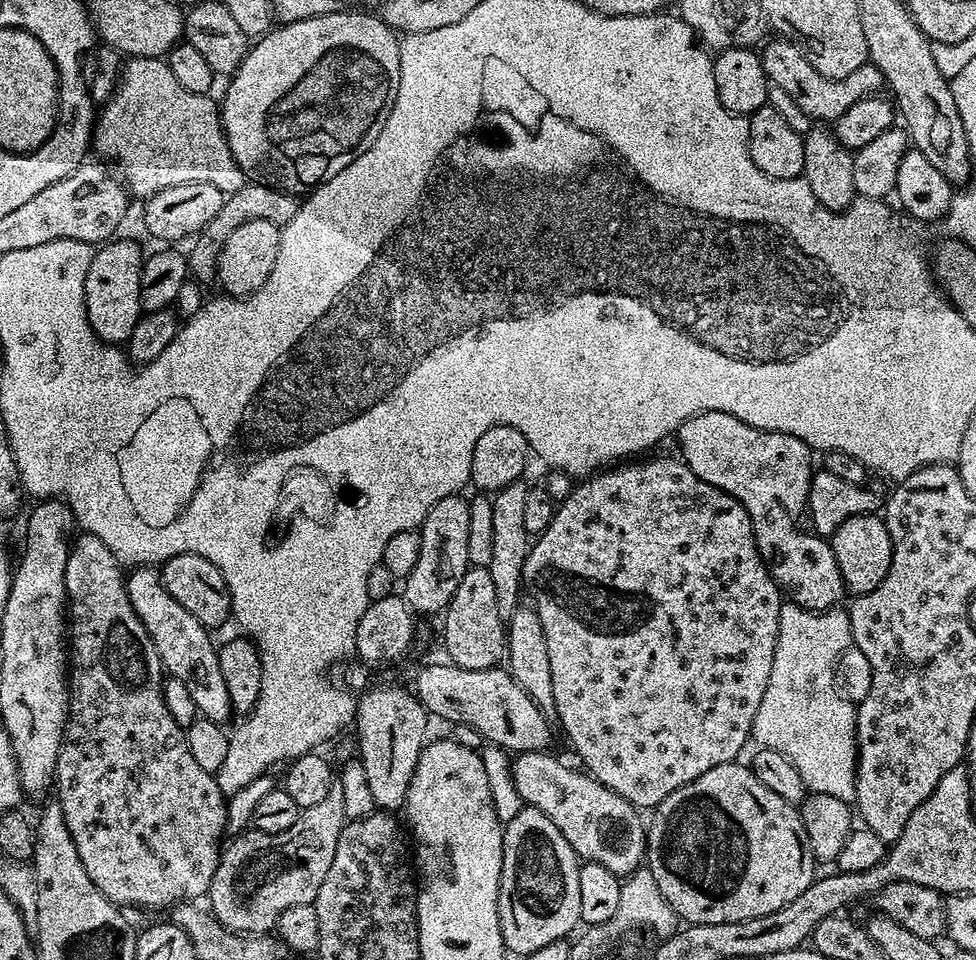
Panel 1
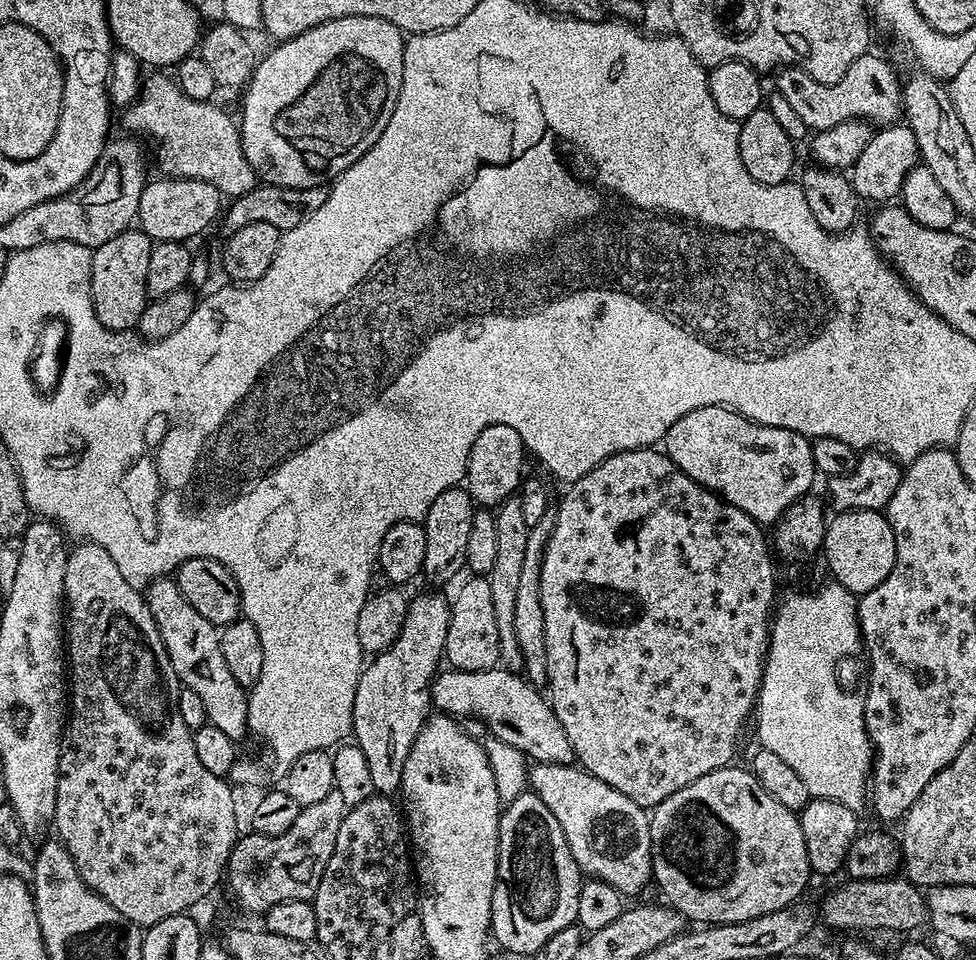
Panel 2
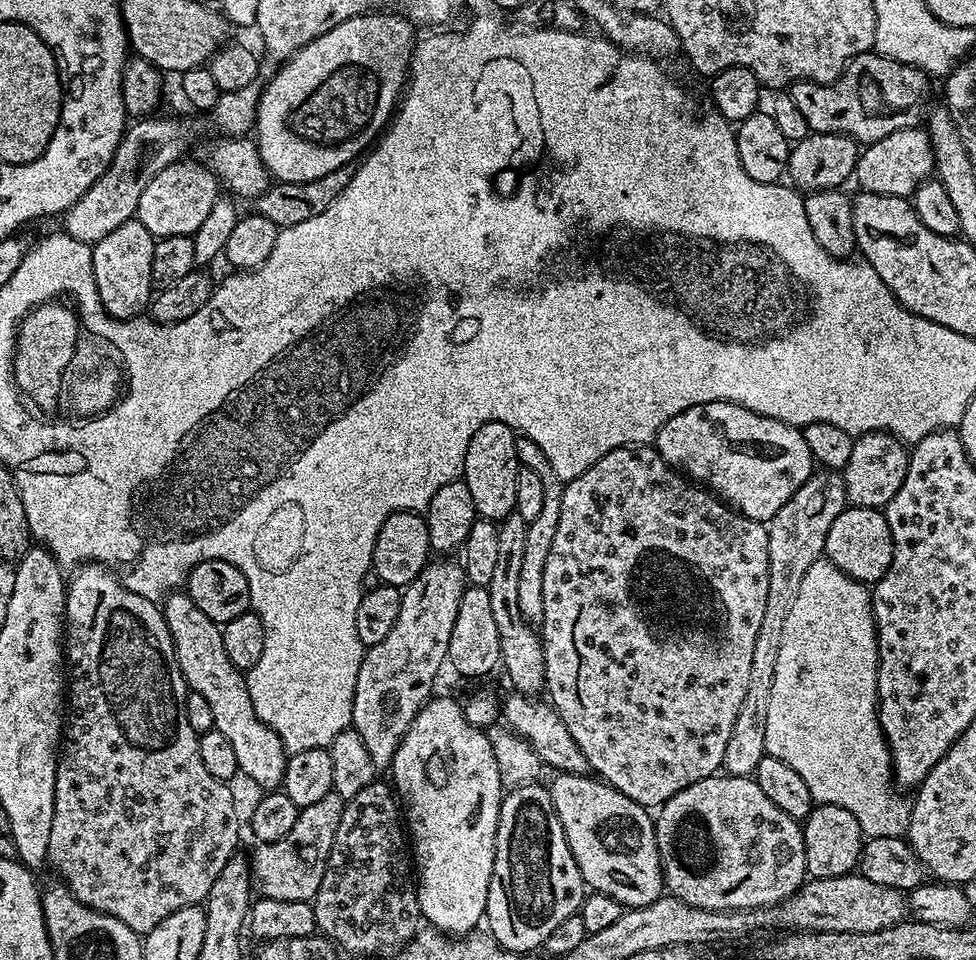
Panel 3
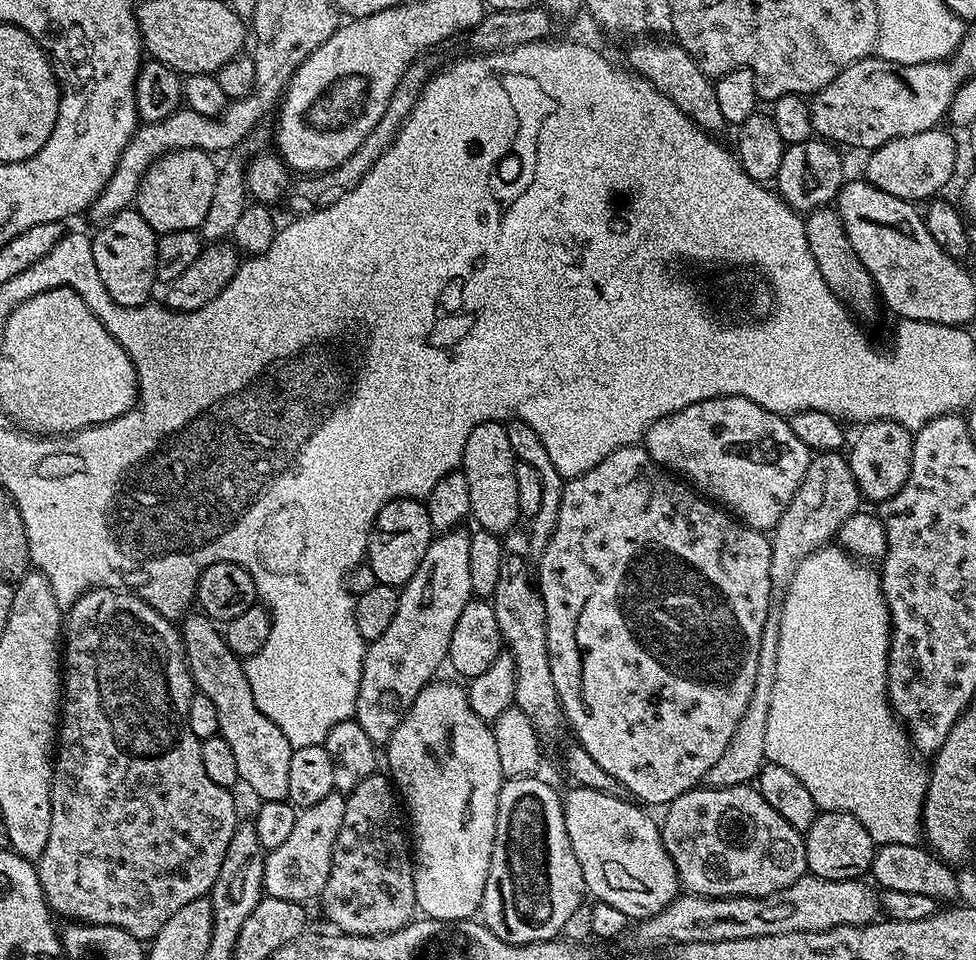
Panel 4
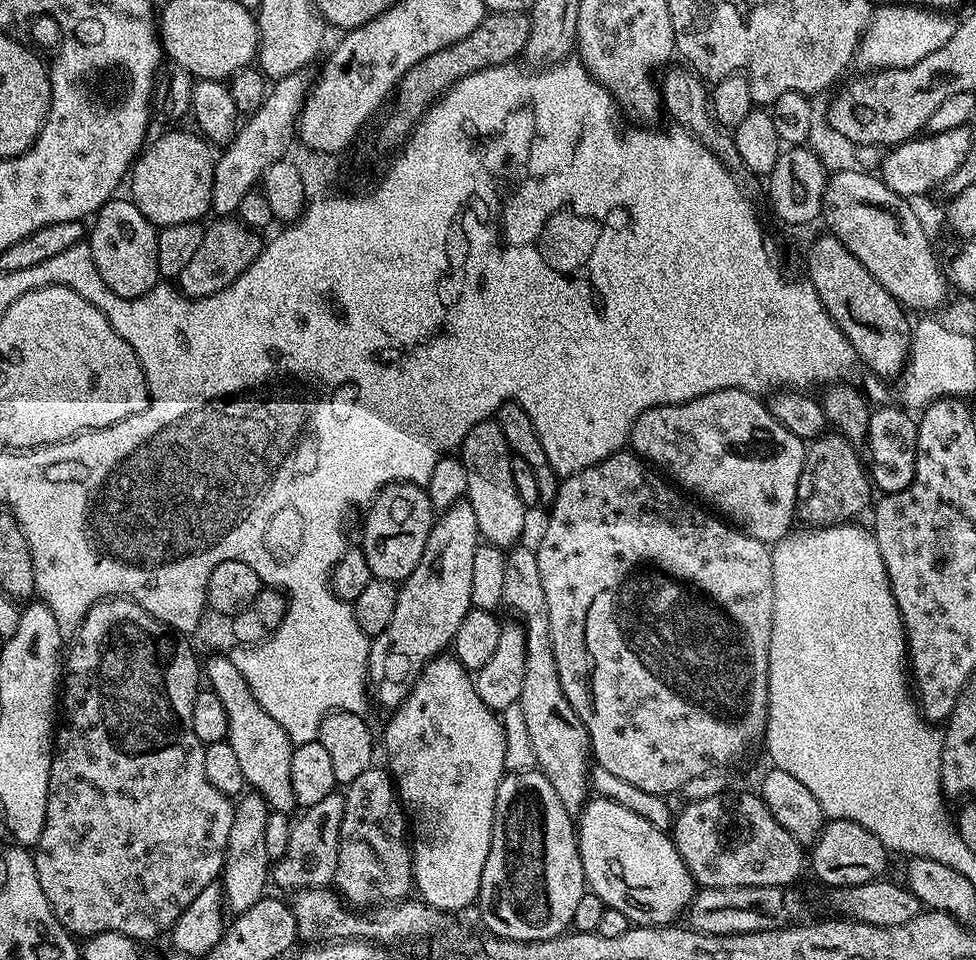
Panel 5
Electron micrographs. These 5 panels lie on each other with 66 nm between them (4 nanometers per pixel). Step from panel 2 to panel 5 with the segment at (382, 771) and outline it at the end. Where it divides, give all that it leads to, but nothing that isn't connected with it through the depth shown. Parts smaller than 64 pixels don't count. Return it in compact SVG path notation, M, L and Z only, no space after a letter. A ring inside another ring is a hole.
M467 499L459 500L435 517L430 538L426 538L426 550L422 550L422 558L418 558L418 566L414 566L412 573L399 585L398 606L394 606L390 626L386 626L386 630L374 637L368 646L368 683L371 699L375 703L377 700L387 710L399 708L416 685L424 667L451 645L462 618L466 618L473 608L470 598L472 568L474 554L481 543L478 518L474 518L474 506L470 506Z

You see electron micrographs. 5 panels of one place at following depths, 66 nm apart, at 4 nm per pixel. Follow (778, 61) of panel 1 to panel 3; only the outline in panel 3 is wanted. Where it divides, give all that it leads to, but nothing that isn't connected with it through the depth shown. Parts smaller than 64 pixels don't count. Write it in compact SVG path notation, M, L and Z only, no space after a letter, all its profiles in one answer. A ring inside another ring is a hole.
M873 50L848 61L844 73L833 84L815 84L812 80L797 80L791 85L794 106L806 118L809 133L851 136L867 146L894 134L894 130L917 127L922 120L920 107L928 96L925 69L914 64L891 60Z

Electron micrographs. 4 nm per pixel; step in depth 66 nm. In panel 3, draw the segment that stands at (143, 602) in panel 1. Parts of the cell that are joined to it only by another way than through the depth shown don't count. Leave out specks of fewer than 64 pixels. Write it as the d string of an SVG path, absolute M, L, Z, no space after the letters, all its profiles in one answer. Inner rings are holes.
M177 590L162 601L164 621L176 647L178 666L191 691L202 694L210 702L214 714L215 731L220 732L234 746L238 766L243 775L248 775L260 790L276 790L283 785L289 753L284 750L282 738L254 714L254 702L250 702L250 690L245 673L230 662L222 646L221 625L216 624L188 597L187 591Z

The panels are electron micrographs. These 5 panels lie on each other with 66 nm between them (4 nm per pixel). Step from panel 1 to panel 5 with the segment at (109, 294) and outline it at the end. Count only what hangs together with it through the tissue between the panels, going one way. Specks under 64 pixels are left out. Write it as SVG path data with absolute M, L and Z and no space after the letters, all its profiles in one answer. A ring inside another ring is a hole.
M120 199L107 200L95 213L86 243L92 251L94 266L98 266L98 274L102 274L102 282L106 282L114 294L133 300L146 294L161 279L156 237L158 228L147 220L131 199Z

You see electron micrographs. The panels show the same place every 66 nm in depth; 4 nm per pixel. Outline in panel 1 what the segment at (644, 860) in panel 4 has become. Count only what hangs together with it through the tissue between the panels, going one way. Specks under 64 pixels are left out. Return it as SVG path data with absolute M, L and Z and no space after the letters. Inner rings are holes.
M548 750L521 752L511 761L514 786L517 787L523 803L529 808L542 810L542 814L546 814L546 818L550 818L554 822L554 826L558 826L558 830L562 830L562 838L566 838L566 842L570 842L570 846L576 851L581 861L598 862L602 866L606 866L606 870L610 870L615 876L621 878L631 876L637 868L641 867L646 856L645 817L640 817L643 815L635 804L614 794L614 790L602 786L602 782L589 776L587 771L575 772L570 765L555 760L550 753L551 751Z

